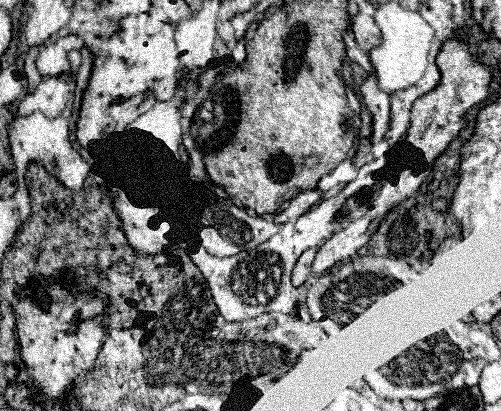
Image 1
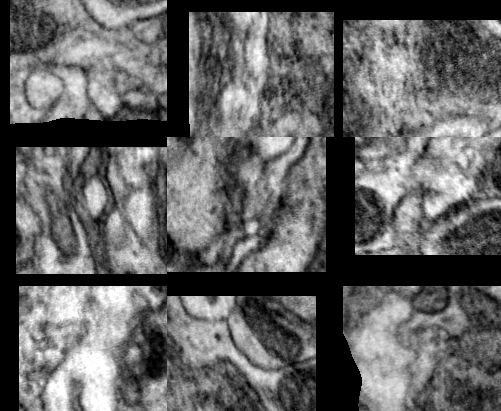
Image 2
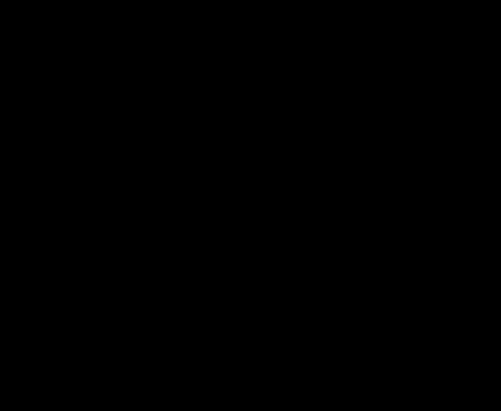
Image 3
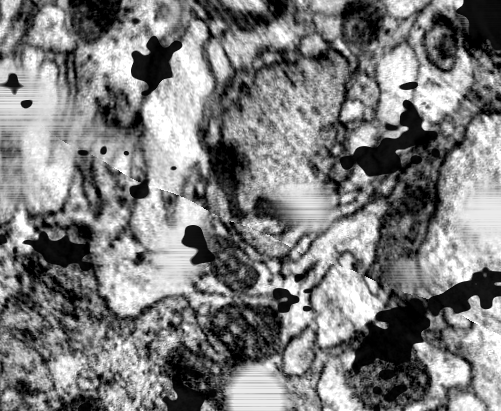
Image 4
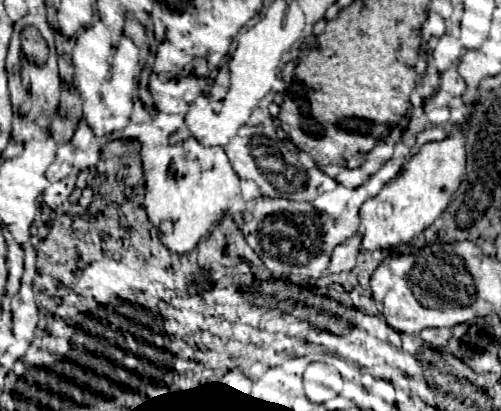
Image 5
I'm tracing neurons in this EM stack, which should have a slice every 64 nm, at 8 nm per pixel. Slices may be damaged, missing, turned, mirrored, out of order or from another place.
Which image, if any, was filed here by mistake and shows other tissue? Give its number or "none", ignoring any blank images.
none

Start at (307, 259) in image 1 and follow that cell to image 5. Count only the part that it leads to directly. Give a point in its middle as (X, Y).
(344, 257)

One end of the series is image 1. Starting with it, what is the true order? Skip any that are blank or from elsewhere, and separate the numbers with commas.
1, 2, 4, 5

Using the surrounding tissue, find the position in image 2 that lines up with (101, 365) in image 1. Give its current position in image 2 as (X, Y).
(365, 71)

